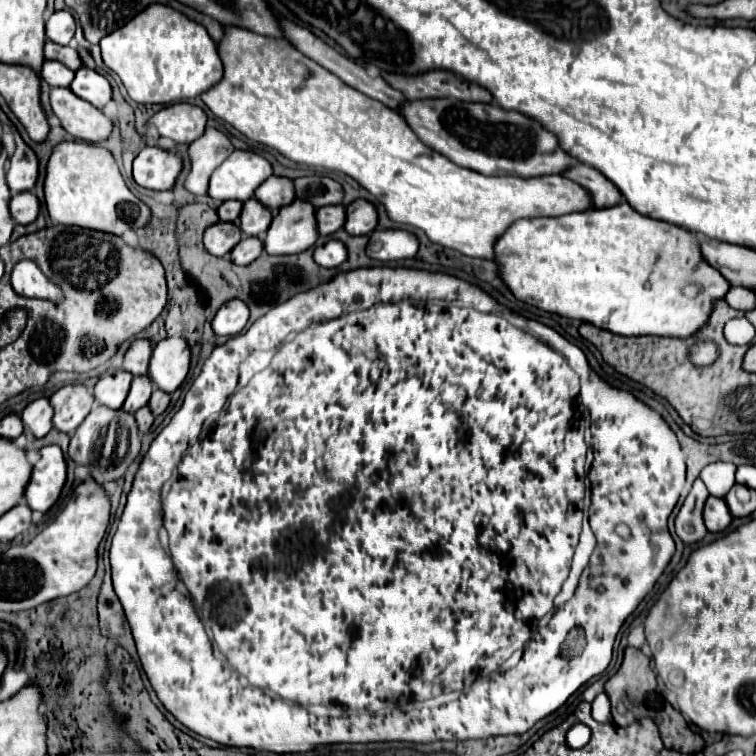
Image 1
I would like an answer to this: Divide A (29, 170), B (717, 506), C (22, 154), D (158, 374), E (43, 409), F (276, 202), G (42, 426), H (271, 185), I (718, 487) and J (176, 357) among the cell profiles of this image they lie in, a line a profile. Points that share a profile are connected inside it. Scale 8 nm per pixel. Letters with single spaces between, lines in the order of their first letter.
A C
B
D J
E G
F H
I

